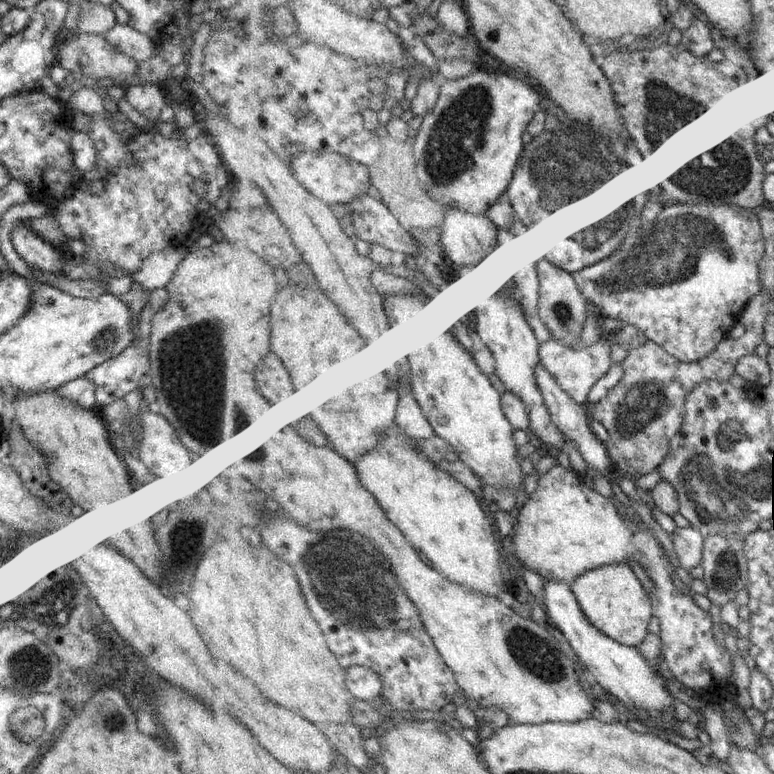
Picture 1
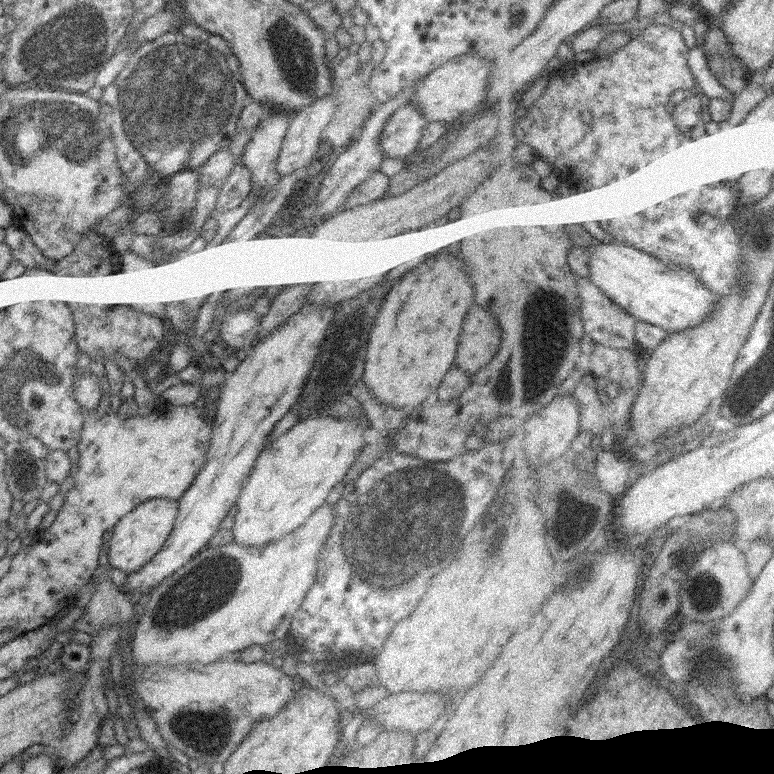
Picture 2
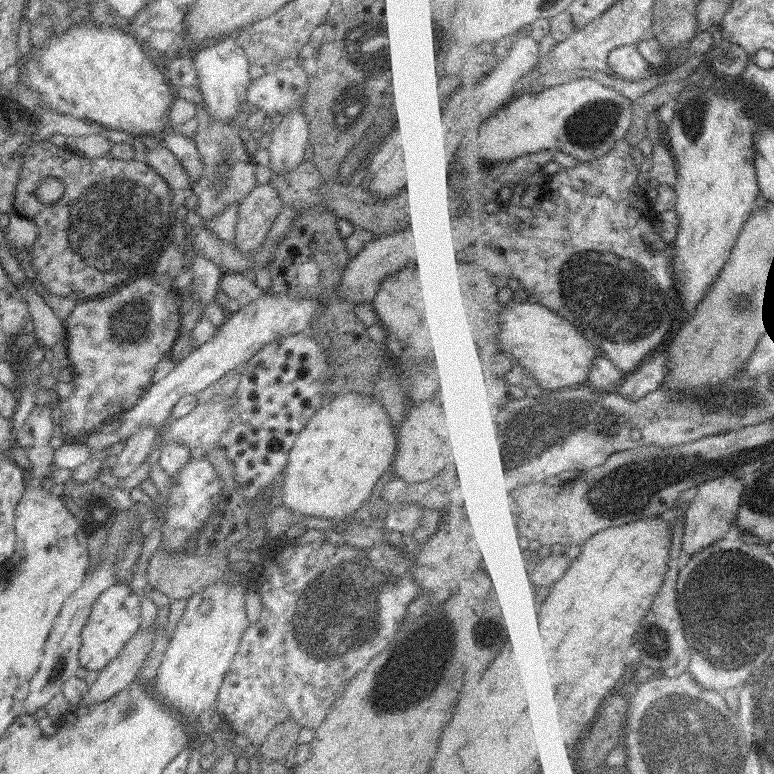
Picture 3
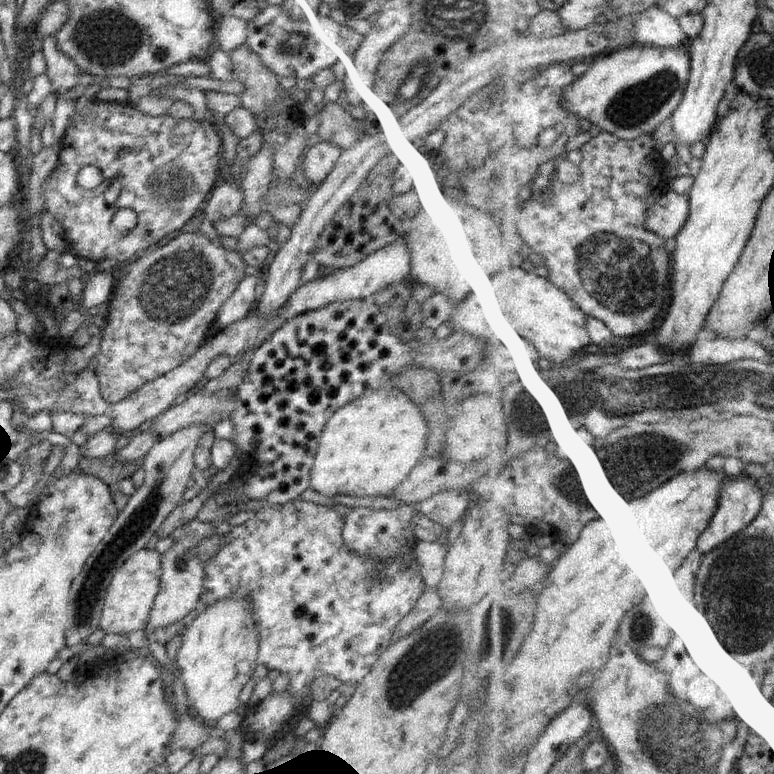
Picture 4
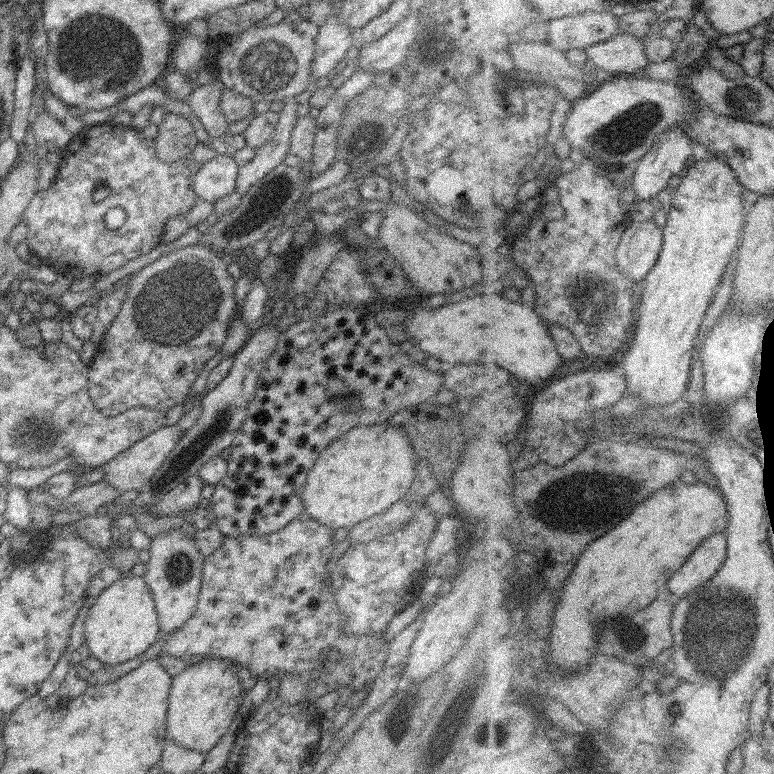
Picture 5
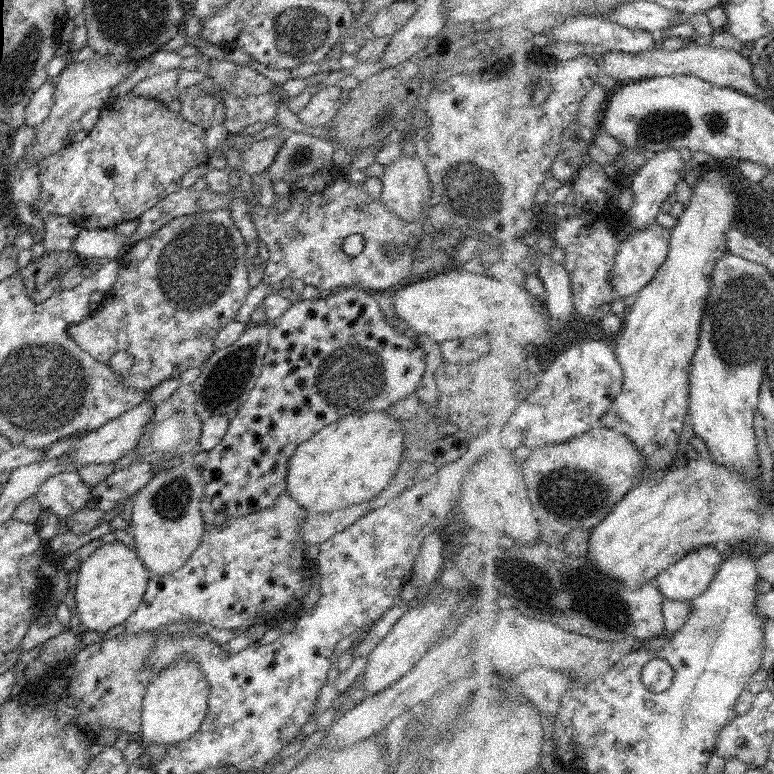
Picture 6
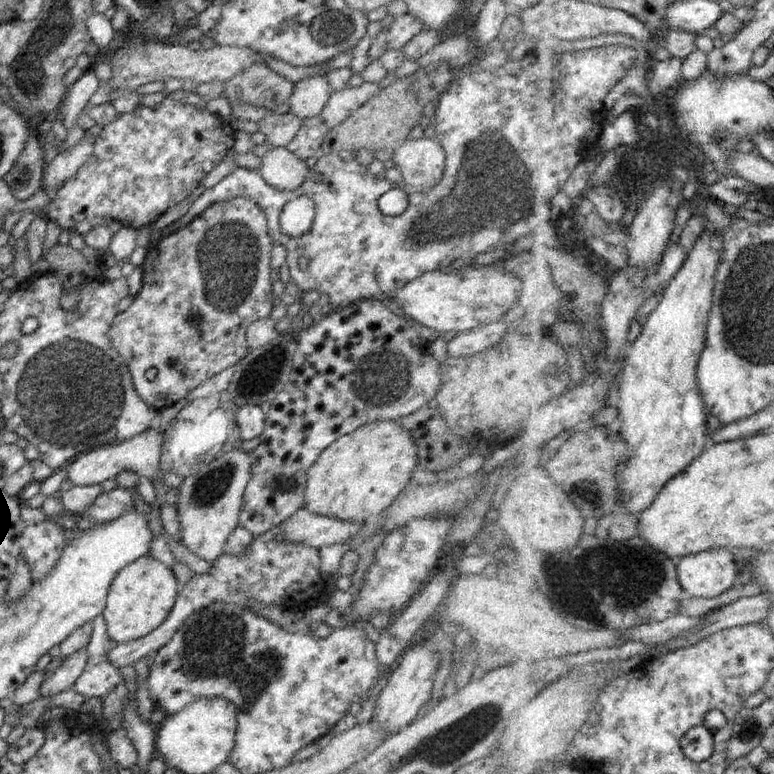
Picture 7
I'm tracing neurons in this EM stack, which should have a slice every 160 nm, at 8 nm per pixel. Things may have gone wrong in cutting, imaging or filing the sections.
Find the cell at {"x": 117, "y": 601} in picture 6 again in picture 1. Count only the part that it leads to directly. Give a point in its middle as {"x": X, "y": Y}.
{"x": 611, "y": 597}

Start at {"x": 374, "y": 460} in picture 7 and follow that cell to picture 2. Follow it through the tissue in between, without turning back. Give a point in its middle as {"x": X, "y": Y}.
{"x": 414, "y": 338}

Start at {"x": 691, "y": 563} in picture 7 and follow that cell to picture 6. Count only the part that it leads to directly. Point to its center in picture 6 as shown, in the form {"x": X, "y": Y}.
{"x": 694, "y": 576}

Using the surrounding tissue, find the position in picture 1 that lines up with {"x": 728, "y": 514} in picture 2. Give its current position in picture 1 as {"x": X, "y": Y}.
{"x": 4, "y": 555}

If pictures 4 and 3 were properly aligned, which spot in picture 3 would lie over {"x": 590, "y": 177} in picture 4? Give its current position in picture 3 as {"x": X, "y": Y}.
{"x": 559, "y": 202}

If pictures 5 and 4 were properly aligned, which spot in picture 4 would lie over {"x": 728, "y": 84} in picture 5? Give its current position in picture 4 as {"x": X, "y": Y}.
{"x": 749, "y": 54}

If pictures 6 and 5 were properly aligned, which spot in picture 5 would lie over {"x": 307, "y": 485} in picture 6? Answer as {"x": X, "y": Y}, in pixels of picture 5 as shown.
{"x": 303, "y": 514}

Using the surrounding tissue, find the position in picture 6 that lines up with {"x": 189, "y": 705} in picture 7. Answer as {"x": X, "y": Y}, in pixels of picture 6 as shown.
{"x": 150, "y": 702}

